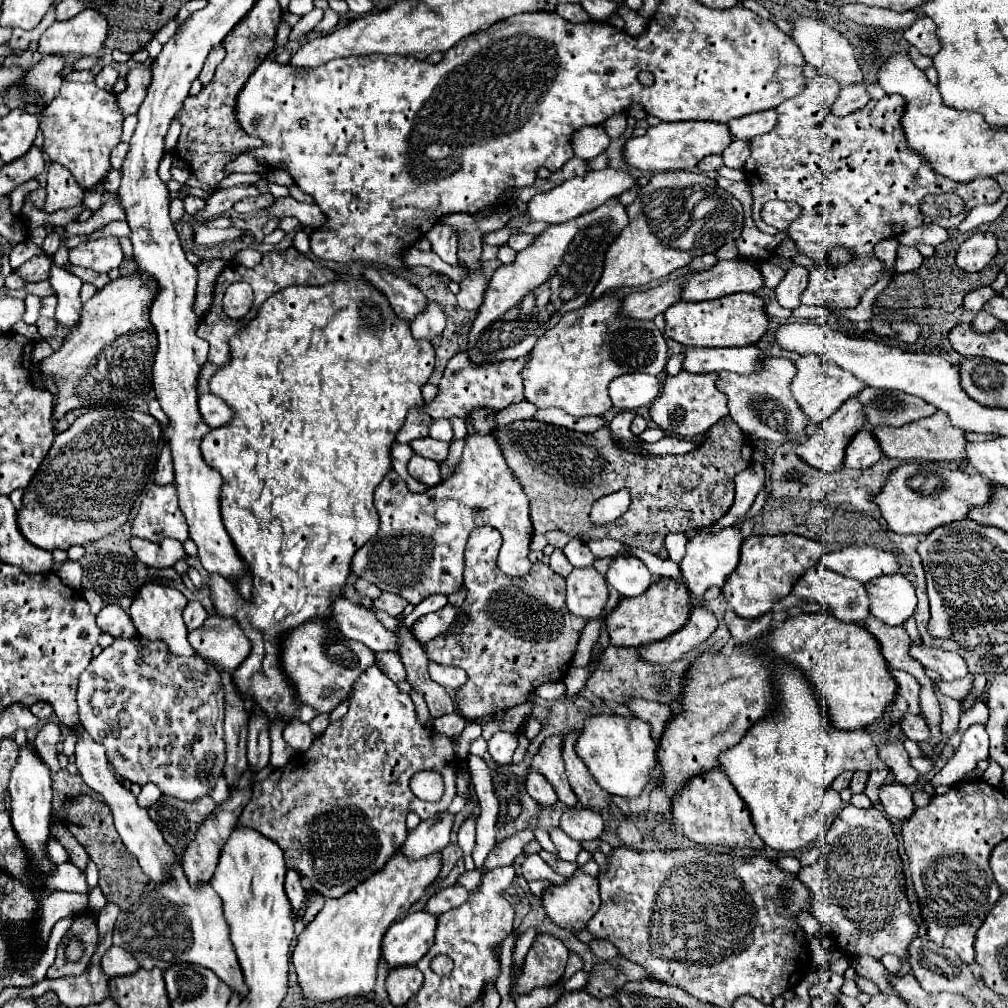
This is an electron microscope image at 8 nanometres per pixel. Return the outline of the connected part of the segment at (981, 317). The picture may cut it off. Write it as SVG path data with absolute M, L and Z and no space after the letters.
M978 311L972 323L974 323L974 329L978 329L978 331L992 331L994 325L998 327L998 321L992 315L988 315L986 311Z

